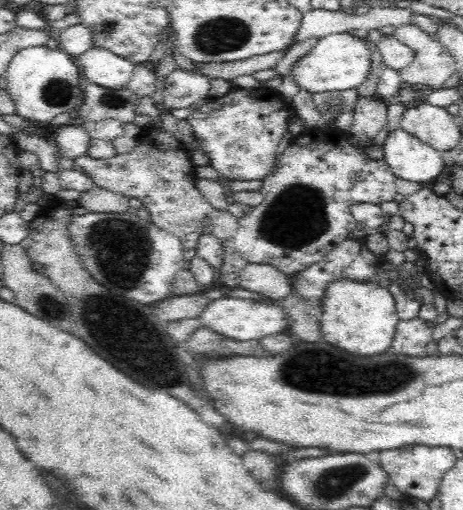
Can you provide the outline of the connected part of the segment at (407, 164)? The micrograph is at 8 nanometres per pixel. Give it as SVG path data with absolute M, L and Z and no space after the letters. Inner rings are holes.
M398 128L388 133L383 143L383 156L392 173L406 181L432 181L445 162L441 152L422 142L418 137Z

